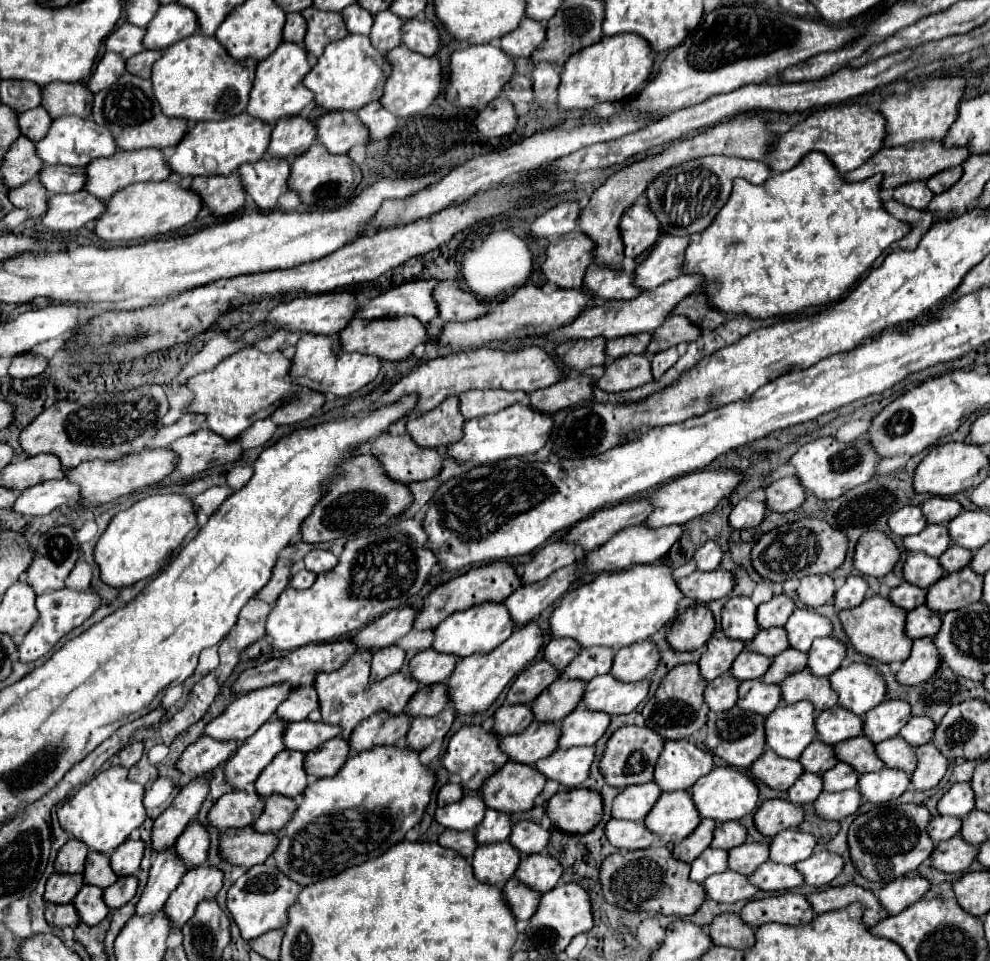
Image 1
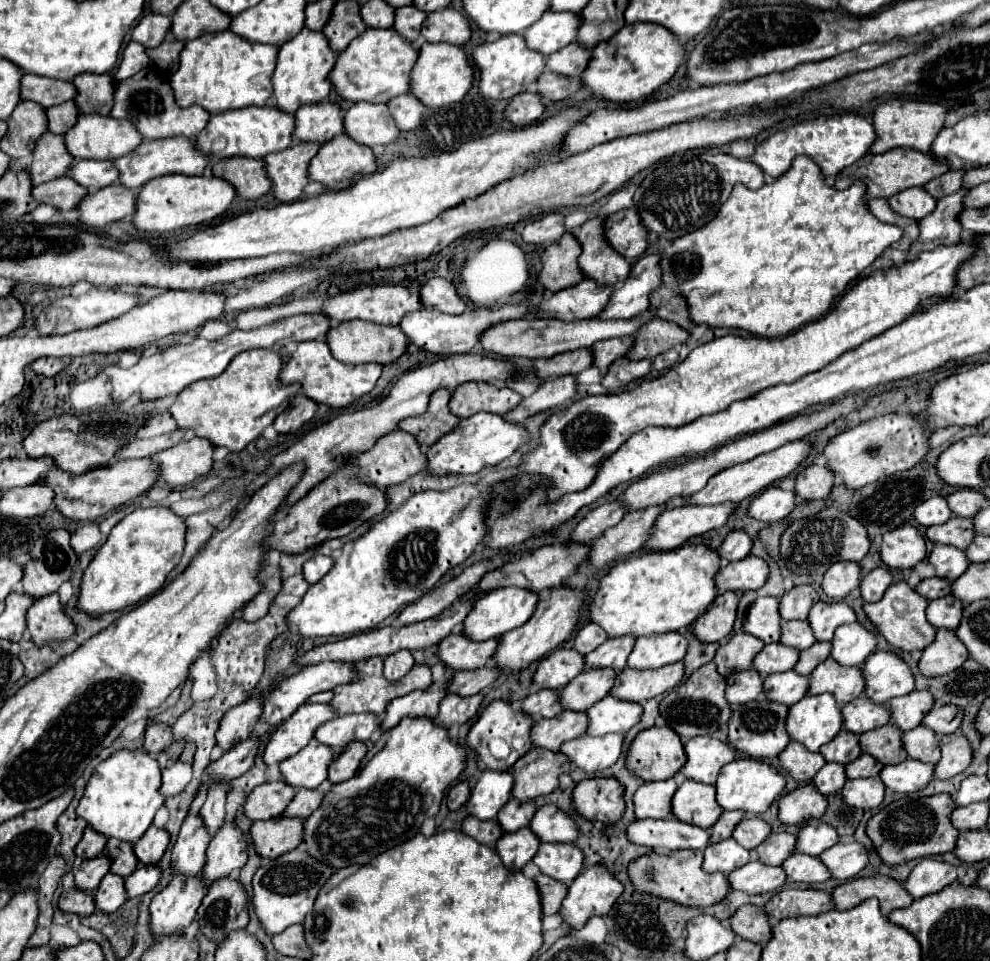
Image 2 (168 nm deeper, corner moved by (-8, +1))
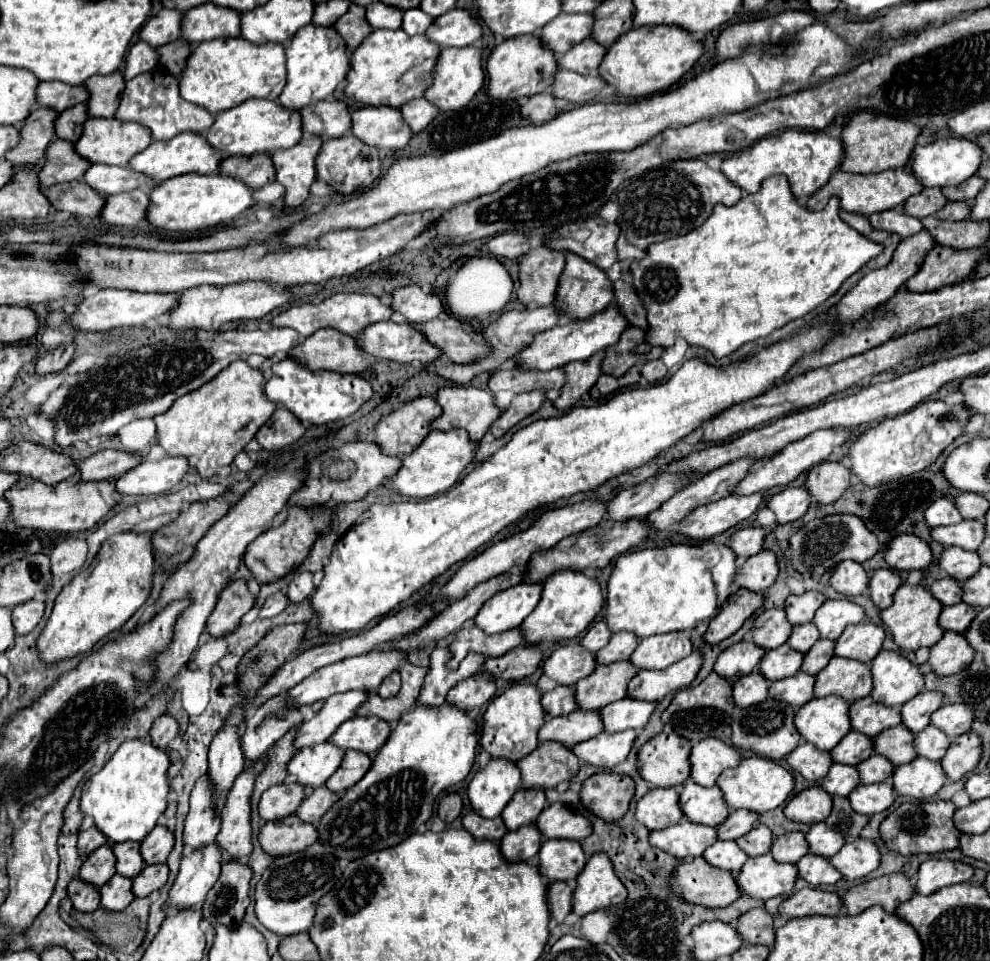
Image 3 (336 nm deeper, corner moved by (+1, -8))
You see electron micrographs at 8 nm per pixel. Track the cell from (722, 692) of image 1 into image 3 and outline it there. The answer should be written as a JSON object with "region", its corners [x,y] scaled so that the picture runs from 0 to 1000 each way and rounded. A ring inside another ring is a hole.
{"region":[[[760,698],[747,704],[739,715],[741,715],[739,725],[741,725],[743,736],[766,734],[768,729],[776,725],[776,709],[766,698]]]}

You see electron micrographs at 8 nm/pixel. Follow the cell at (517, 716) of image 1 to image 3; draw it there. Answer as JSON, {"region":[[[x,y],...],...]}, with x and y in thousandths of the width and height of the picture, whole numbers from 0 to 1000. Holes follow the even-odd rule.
{"region":[[[564,713],[562,717],[547,723],[547,736],[552,738],[552,744],[556,744],[556,746],[564,746],[564,744],[582,740],[584,734],[580,727],[580,717]]]}

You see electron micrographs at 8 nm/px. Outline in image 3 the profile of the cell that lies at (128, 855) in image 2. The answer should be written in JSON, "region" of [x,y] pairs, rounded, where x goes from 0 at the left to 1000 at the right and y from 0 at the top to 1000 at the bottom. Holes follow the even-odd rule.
{"region":[[[125,875],[125,877],[113,877],[111,879],[117,892],[117,908],[123,913],[137,913],[143,902],[145,896],[141,892],[141,877],[137,875]]]}

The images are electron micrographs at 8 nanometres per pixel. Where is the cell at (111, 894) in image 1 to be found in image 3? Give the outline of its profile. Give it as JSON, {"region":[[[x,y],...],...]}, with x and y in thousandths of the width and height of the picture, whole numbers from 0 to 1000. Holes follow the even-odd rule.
{"region":[[[166,898],[162,900],[149,900],[145,906],[133,915],[135,933],[149,933],[152,929],[160,927],[170,915],[170,902]]]}

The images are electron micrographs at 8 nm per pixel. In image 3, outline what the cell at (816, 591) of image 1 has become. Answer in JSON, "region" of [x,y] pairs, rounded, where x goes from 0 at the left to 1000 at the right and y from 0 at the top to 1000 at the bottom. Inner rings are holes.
{"region":[[[851,584],[844,594],[838,600],[838,611],[853,621],[865,621],[871,619],[877,611],[879,598],[871,592],[869,586],[863,584]]]}

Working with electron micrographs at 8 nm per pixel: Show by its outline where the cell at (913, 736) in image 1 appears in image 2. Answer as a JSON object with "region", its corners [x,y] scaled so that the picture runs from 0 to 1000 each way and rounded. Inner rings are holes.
{"region":[[[963,733],[942,737],[932,749],[932,753],[942,758],[946,764],[961,764],[971,755],[971,751],[973,751],[973,737],[967,737]]]}

